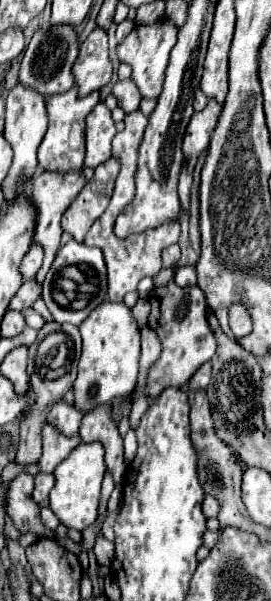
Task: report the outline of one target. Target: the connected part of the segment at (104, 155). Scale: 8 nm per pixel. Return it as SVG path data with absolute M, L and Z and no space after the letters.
M101 101L87 115L87 167L99 167L111 157L111 141L115 137L115 123L111 119L111 111Z

